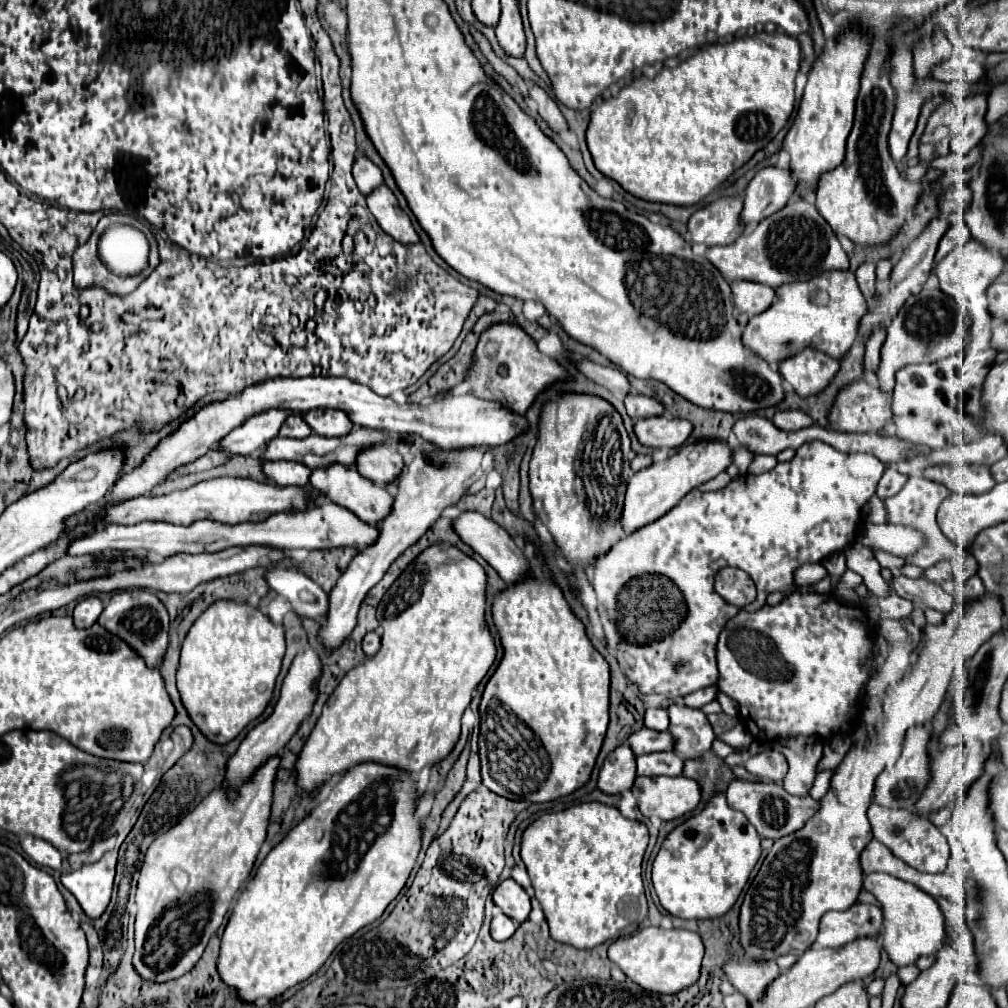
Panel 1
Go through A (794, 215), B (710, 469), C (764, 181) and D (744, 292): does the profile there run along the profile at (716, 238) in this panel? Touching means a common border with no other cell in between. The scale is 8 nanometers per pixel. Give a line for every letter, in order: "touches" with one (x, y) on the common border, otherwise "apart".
A: touches (731, 243)
B: apart
C: touches (741, 213)
D: apart

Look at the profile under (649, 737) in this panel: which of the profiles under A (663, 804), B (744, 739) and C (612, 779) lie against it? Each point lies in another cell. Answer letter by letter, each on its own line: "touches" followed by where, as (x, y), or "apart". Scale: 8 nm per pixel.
A: apart
B: apart
C: touches (630, 749)

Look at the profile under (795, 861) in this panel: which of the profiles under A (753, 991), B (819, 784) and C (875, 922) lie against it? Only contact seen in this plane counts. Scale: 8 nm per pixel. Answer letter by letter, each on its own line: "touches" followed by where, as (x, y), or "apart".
A: touches (758, 959)
B: touches (828, 785)
C: touches (828, 912)

